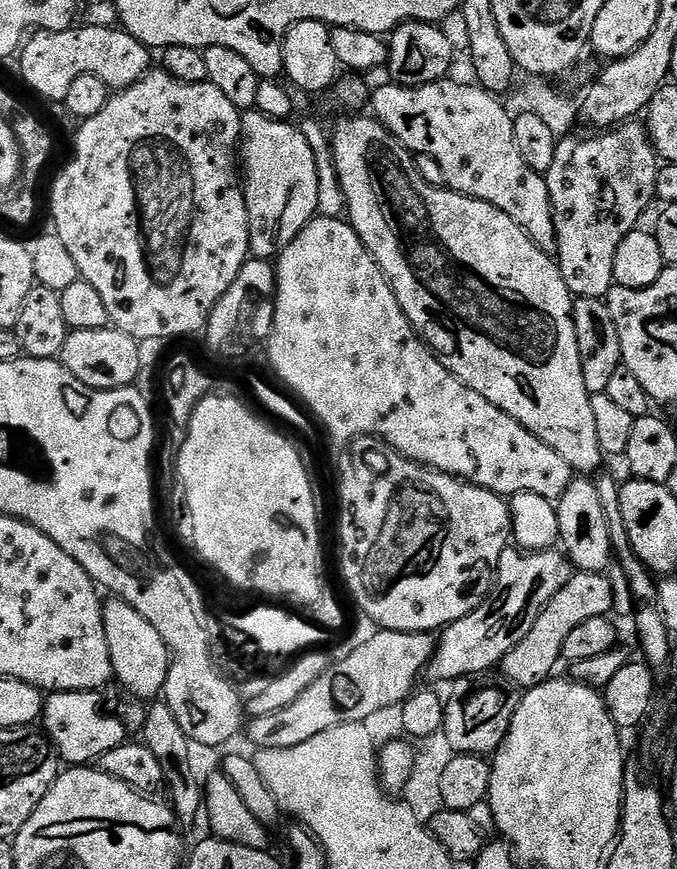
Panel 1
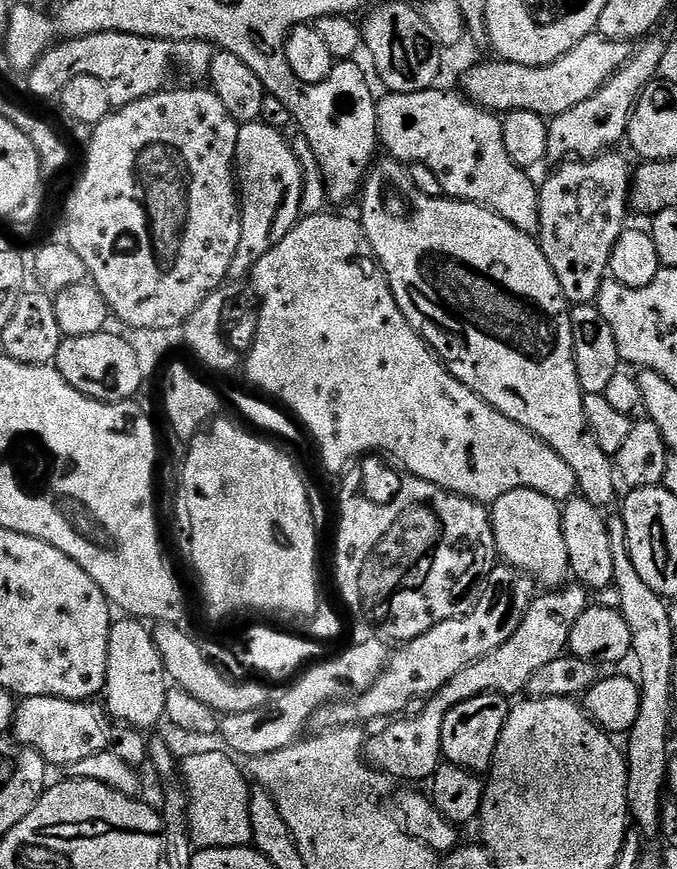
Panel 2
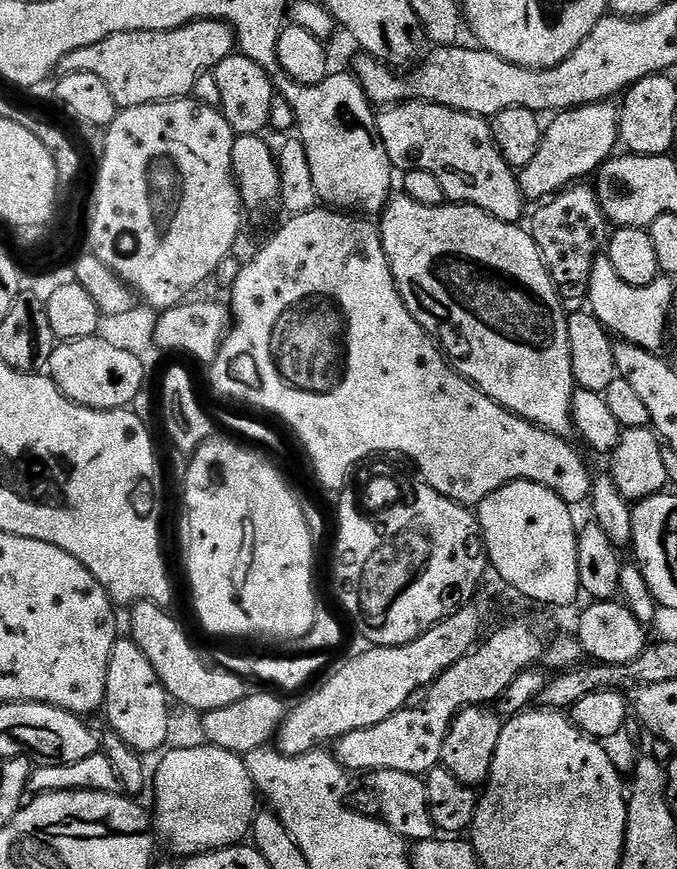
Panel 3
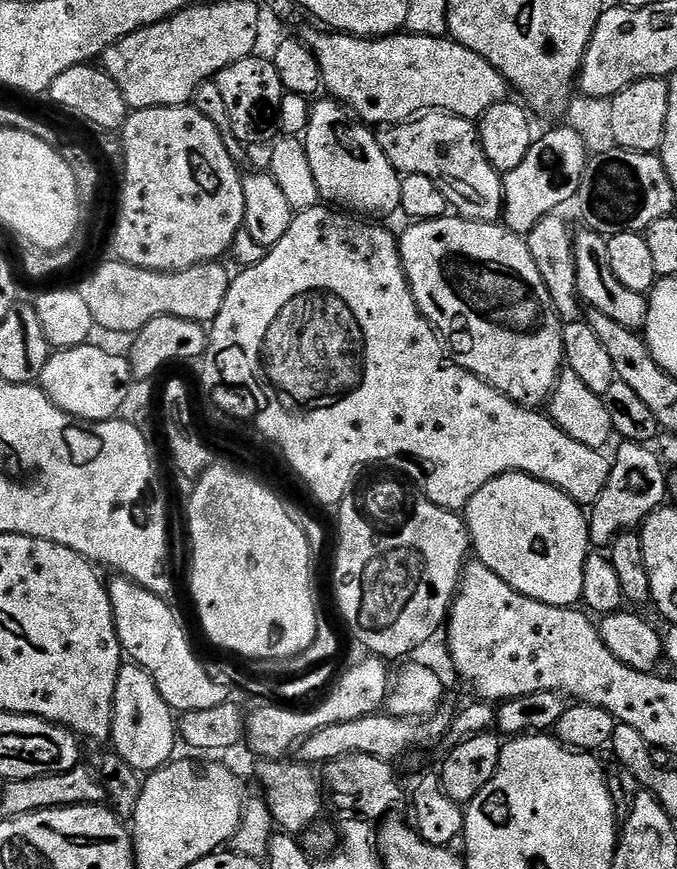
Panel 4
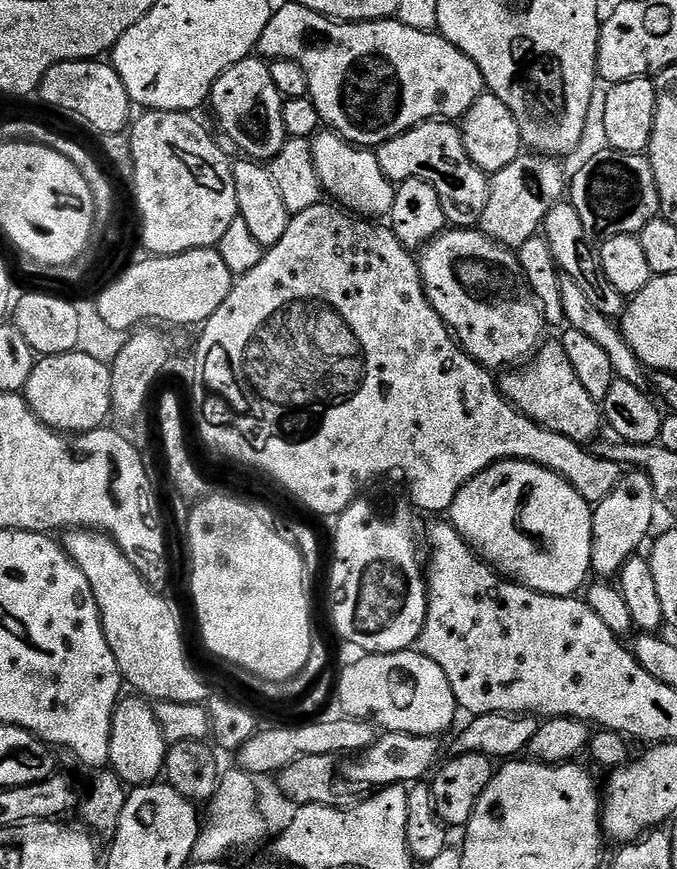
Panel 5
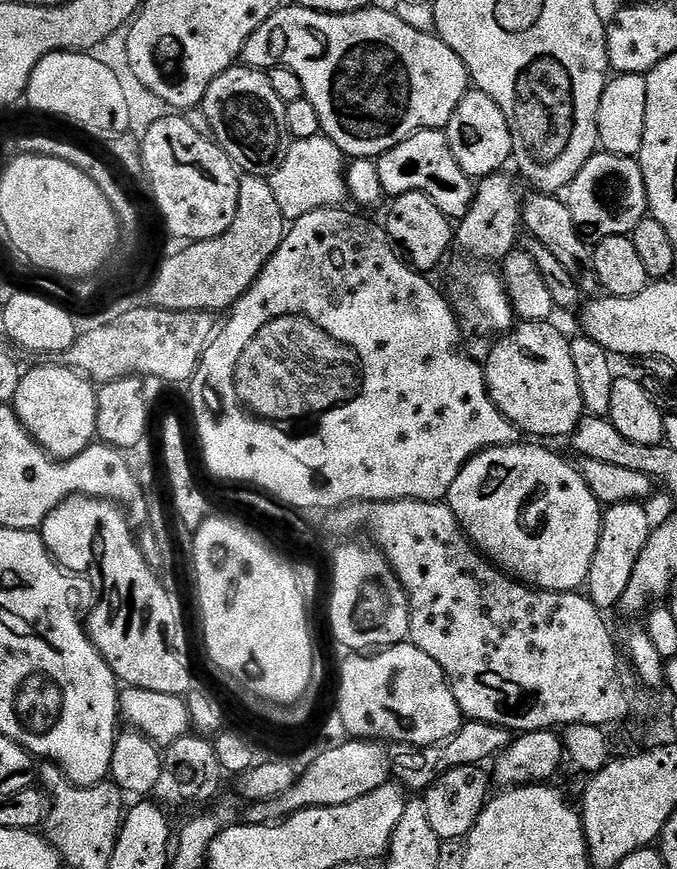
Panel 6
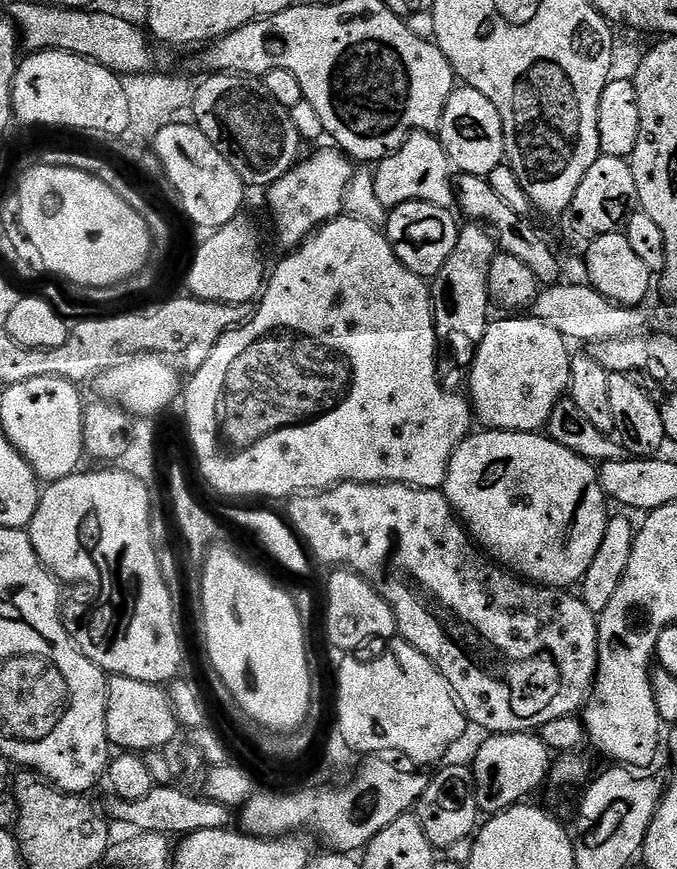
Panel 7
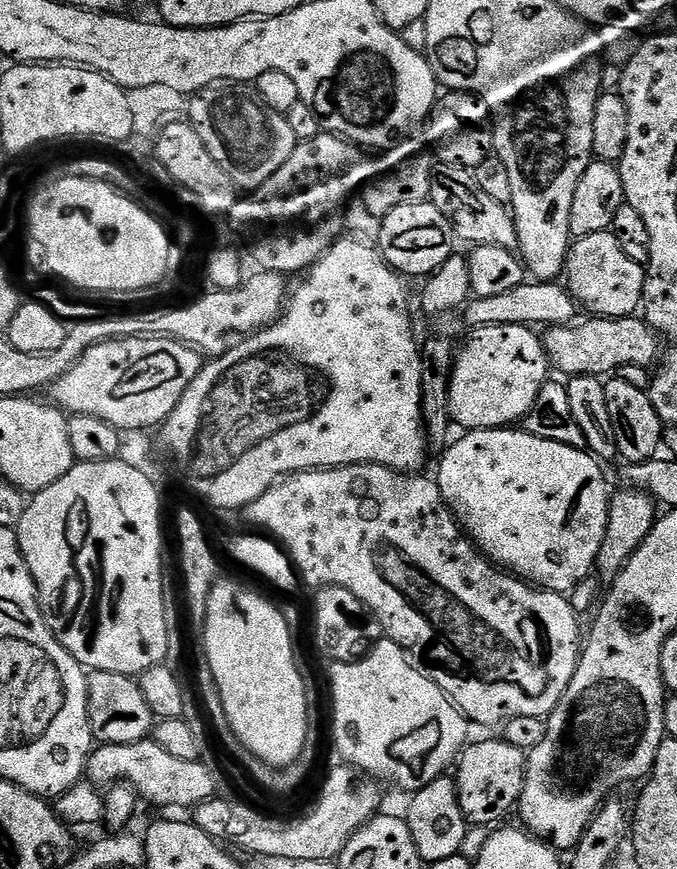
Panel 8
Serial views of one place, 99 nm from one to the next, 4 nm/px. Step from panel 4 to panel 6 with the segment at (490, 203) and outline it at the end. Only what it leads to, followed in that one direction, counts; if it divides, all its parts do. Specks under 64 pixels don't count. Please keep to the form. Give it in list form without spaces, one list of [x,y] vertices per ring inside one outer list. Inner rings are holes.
[[[421,130],[406,137],[398,146],[386,150],[376,160],[378,178],[385,193],[395,198],[411,192],[422,192],[429,196],[445,216],[459,222],[470,210],[474,195],[473,177],[467,176],[450,150],[447,135],[440,130]]]

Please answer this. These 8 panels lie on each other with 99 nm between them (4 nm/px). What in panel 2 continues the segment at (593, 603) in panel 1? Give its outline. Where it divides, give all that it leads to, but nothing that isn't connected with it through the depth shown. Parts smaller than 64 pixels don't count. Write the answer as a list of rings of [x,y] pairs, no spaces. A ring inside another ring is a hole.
[[[572,582],[545,593],[545,596],[543,593],[533,600],[530,610],[526,612],[526,618],[522,618],[522,626],[514,630],[514,638],[510,638],[510,642],[502,642],[498,650],[466,666],[462,674],[450,678],[450,682],[446,682],[446,686],[442,686],[442,690],[438,690],[425,703],[424,713],[420,716],[405,715],[403,718],[393,719],[384,726],[389,728],[382,729],[377,736],[367,737],[366,759],[377,772],[393,781],[431,781],[442,763],[442,722],[446,722],[446,714],[450,714],[454,706],[481,696],[484,692],[498,692],[509,698],[519,697],[527,689],[530,678],[534,678],[534,674],[538,674],[542,666],[547,666],[554,662],[554,658],[569,651],[570,630],[574,630],[574,622],[578,622],[578,618],[582,618],[584,611],[590,607],[589,589],[583,584]]]

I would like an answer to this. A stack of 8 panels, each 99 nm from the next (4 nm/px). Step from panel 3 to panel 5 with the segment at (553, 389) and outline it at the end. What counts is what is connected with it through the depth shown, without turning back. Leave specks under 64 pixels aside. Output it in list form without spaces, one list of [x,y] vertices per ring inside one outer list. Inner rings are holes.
[[[453,227],[441,232],[426,245],[419,253],[418,263],[420,280],[424,283],[424,292],[432,308],[454,333],[460,347],[469,352],[483,368],[504,370],[509,366],[523,365],[536,355],[545,339],[544,310],[540,307],[540,299],[528,285],[528,279],[520,265],[520,257],[513,249],[491,240],[479,230]]]

